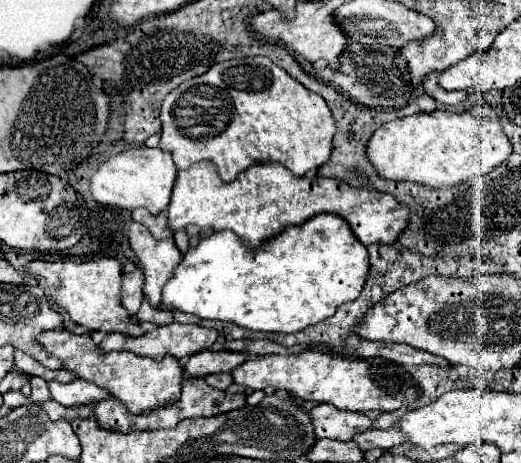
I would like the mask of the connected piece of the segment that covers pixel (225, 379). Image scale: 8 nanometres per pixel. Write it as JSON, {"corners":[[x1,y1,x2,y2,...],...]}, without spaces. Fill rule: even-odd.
{"corners":[[215,373,215,375,207,375,205,381,207,381,207,385,211,385,215,389,227,389,233,383,233,377,231,377,231,373]]}

